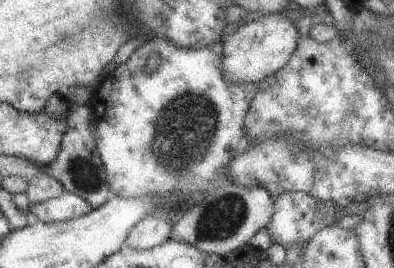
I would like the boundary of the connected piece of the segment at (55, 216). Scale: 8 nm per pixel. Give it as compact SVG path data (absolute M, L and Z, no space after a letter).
M64 190L59 196L42 203L32 202L28 214L34 220L50 223L79 218L94 208L84 198Z

